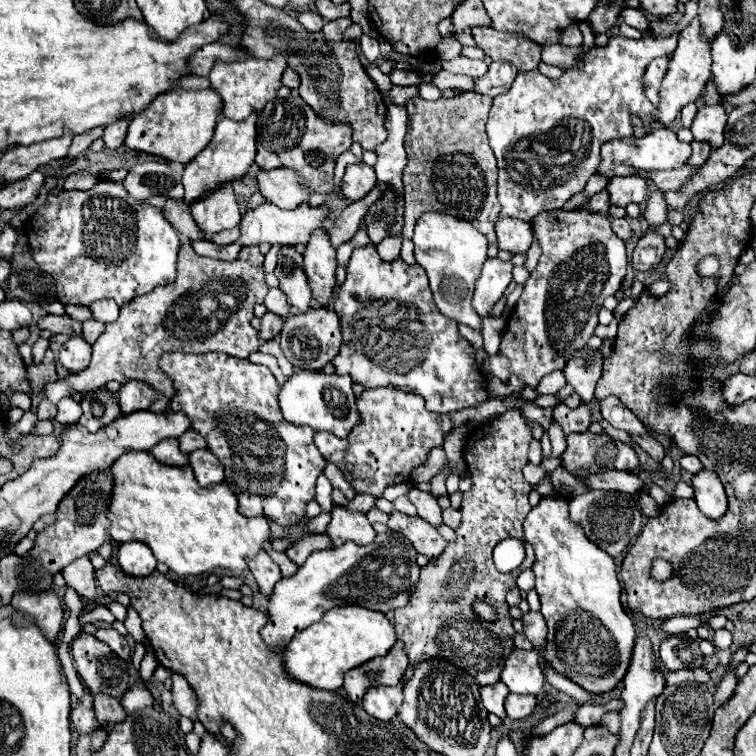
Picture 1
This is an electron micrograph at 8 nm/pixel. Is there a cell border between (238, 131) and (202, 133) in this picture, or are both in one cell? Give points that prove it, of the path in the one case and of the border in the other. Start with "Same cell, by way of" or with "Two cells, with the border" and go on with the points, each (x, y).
Two cells, with the border (184, 167), (211, 142), (217, 122), (221, 116)

